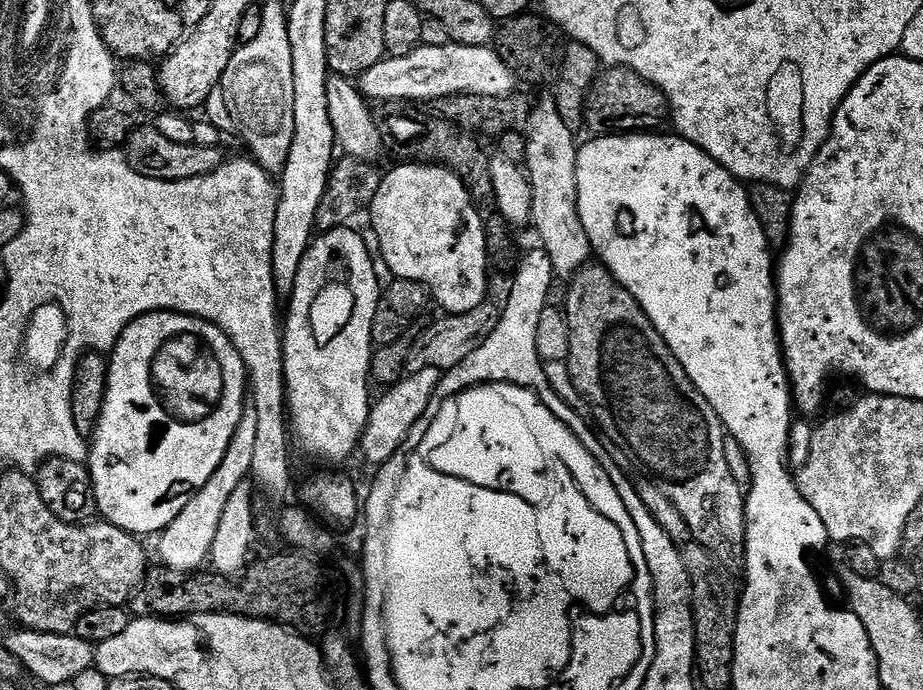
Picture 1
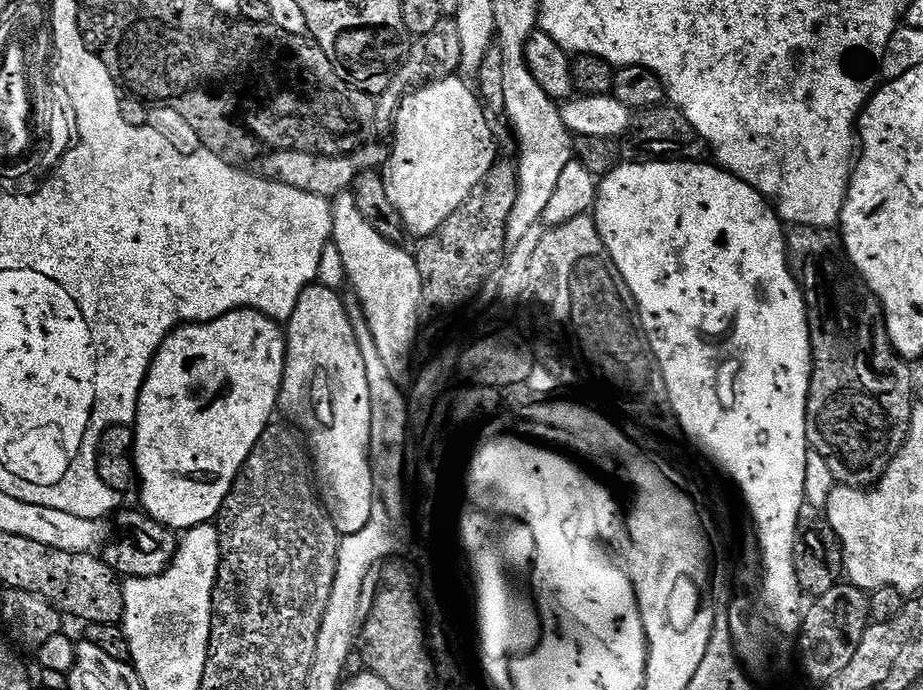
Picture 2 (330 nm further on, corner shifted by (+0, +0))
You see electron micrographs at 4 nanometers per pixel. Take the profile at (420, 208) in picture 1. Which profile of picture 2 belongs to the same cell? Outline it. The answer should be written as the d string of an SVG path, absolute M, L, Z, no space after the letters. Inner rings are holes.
M442 76L421 84L401 100L396 112L386 163L388 194L405 229L416 238L436 232L454 215L488 177L494 163L488 145L489 113L477 89L458 77Z

